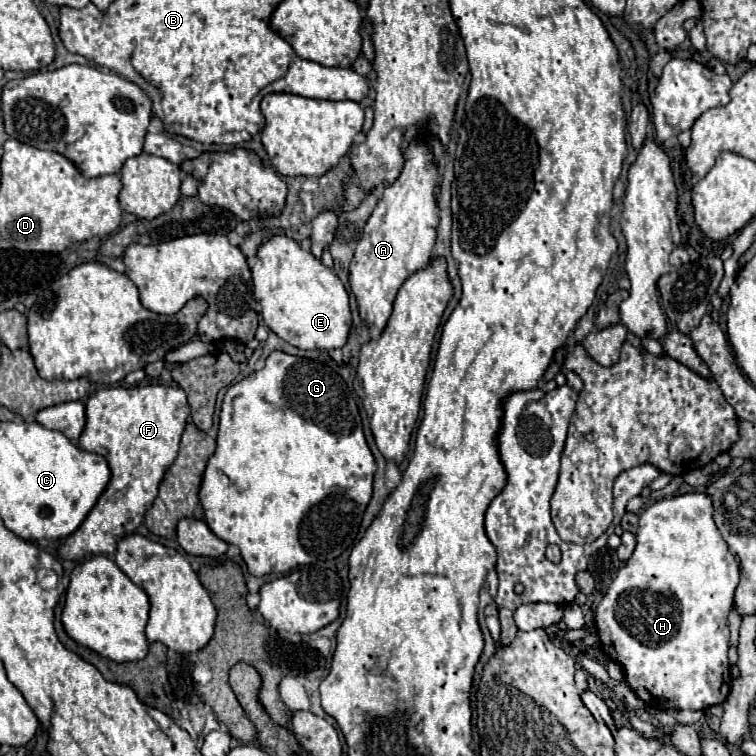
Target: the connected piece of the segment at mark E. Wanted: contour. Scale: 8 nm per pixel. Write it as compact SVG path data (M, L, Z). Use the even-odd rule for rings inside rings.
M273 235L257 247L257 263L251 269L253 297L261 305L261 317L273 333L299 349L343 347L351 329L349 295L339 277L287 235Z

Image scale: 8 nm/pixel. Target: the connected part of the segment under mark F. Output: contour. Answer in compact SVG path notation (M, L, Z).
M105 387L85 401L85 429L77 447L103 455L111 469L111 479L95 507L79 529L61 539L59 557L81 561L91 555L113 555L117 541L131 535L157 497L157 487L165 469L175 461L183 429L189 419L187 395L179 387Z

